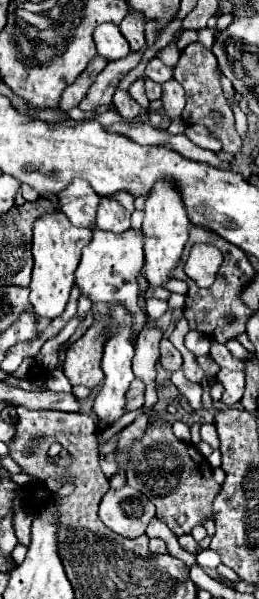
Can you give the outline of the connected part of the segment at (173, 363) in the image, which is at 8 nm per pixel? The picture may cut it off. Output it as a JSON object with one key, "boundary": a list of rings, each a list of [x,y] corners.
{"boundary":[[[163,339],[161,341],[161,357],[159,357],[159,363],[163,365],[163,369],[169,369],[169,373],[181,369],[181,353],[171,345],[169,339]]]}

